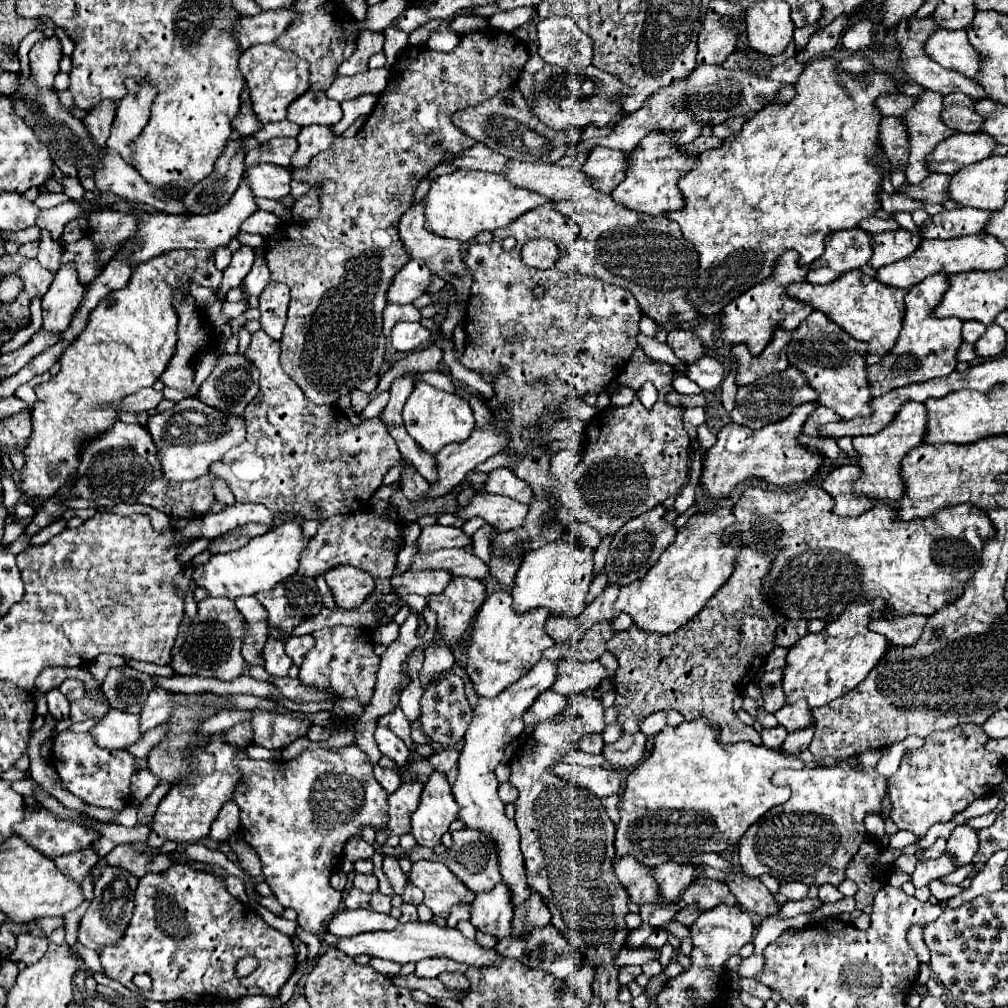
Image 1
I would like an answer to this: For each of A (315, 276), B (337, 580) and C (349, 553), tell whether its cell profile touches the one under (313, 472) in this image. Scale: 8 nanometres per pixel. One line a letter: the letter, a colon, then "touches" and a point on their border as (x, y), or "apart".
A: touches (297, 383)
B: apart
C: touches (345, 513)

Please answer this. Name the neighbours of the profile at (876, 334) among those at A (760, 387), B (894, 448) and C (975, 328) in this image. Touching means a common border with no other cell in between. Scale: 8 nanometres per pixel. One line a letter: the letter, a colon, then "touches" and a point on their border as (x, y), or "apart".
A: apart
B: apart
C: apart

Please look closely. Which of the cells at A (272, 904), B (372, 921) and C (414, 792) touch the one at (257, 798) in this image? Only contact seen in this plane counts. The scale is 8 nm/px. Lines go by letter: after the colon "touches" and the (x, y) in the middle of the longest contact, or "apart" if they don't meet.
A: touches (277, 901)
B: touches (329, 921)
C: touches (387, 809)

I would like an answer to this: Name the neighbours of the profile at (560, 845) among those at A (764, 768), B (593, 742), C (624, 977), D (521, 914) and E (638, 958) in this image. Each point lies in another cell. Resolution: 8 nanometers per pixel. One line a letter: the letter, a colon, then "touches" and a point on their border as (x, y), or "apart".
A: touches (614, 840)
B: touches (587, 736)
C: touches (617, 978)
D: touches (543, 902)
E: touches (615, 958)

